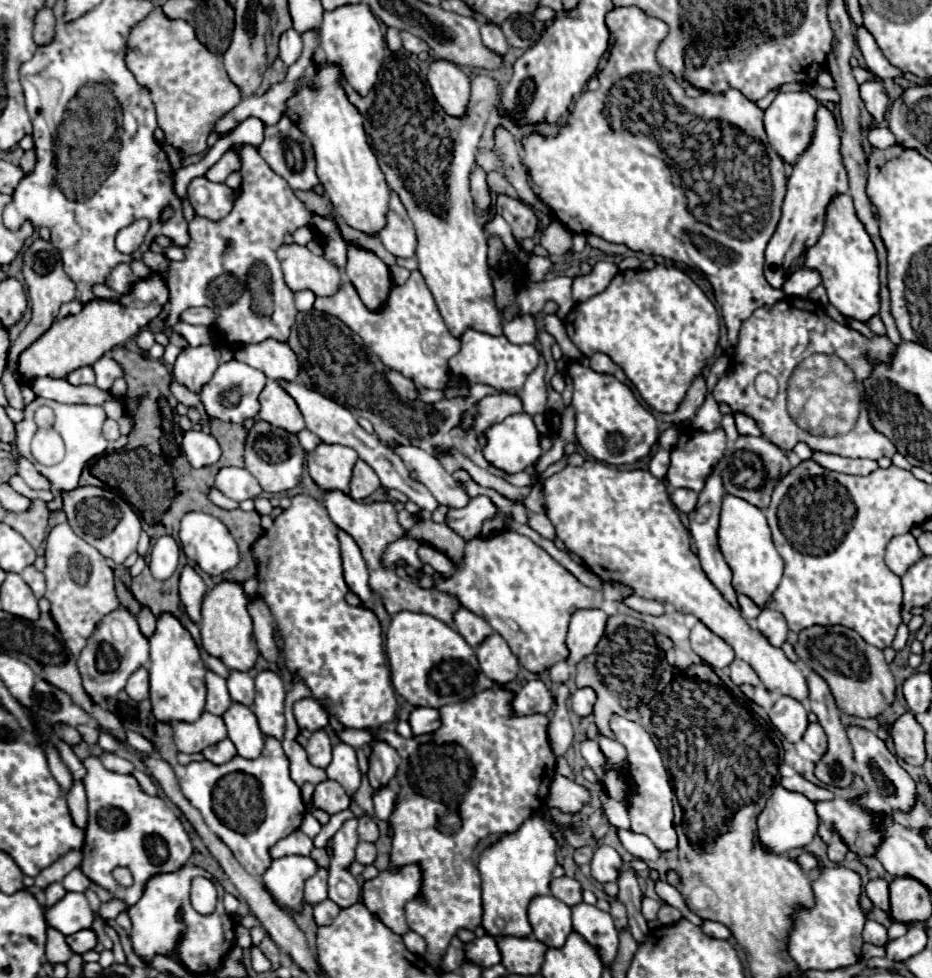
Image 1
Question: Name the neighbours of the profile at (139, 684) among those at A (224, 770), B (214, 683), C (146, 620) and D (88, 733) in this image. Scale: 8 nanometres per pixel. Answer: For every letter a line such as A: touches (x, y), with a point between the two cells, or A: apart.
A: apart
B: apart
C: apart
D: apart

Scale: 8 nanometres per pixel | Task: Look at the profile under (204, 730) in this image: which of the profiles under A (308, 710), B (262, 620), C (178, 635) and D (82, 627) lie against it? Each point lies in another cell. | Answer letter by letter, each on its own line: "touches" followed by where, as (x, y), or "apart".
A: apart
B: apart
C: touches (189, 721)
D: apart

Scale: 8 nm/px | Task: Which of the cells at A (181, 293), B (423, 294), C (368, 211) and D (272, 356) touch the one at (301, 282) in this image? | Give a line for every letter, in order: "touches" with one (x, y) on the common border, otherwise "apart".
A: touches (281, 269)
B: touches (333, 294)
C: apart
D: apart

